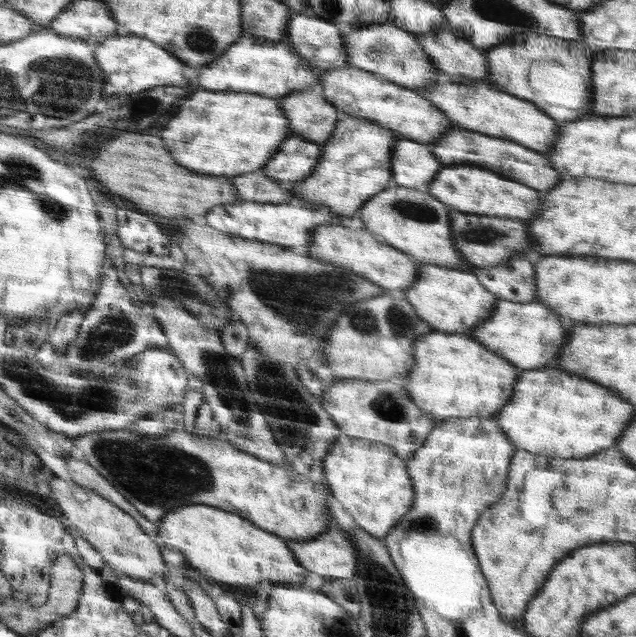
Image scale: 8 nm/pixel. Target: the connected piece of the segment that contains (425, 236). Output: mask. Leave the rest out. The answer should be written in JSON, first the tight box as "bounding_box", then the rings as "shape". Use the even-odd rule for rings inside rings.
{"bounding_box":[356,184,478,274],"shape":[[[390,184],[366,201],[356,215],[364,223],[365,229],[375,238],[406,254],[411,254],[418,262],[454,267],[475,274],[478,266],[467,264],[454,246],[452,218],[449,216],[452,212],[450,206],[428,194],[427,190]]]}

